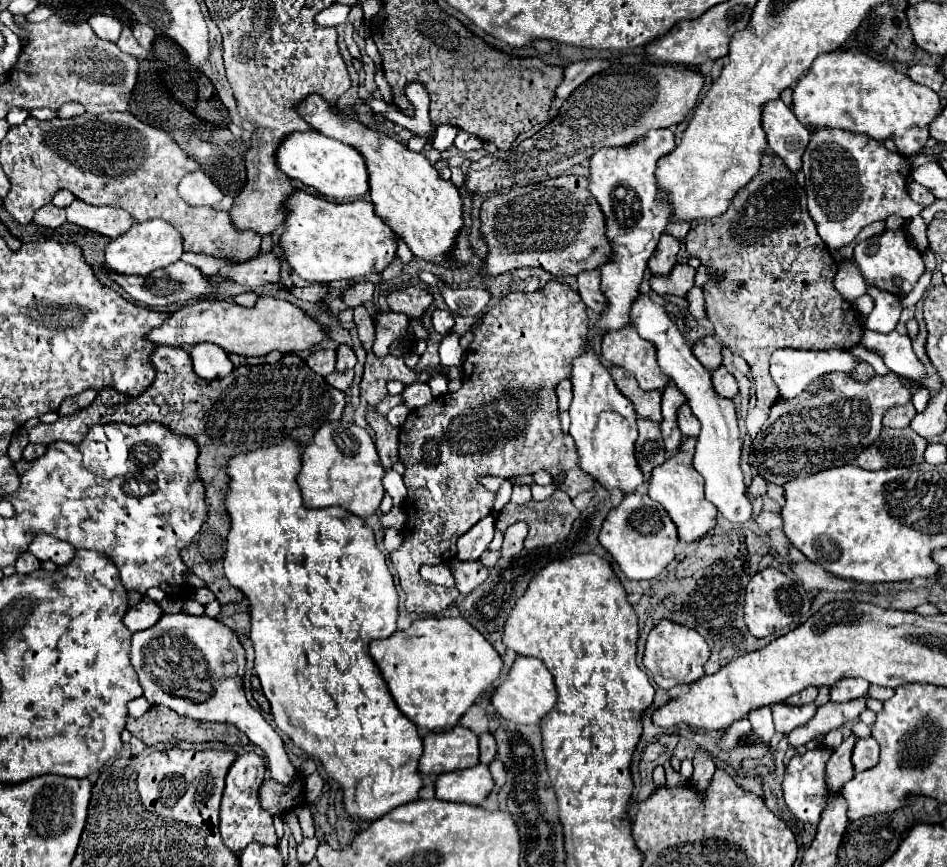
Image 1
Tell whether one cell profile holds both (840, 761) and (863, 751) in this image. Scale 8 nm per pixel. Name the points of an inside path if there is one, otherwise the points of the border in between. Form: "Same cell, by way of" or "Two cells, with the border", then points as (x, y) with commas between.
Two cells, with the border (855, 773), (854, 766), (851, 762), (851, 756), (857, 739)

